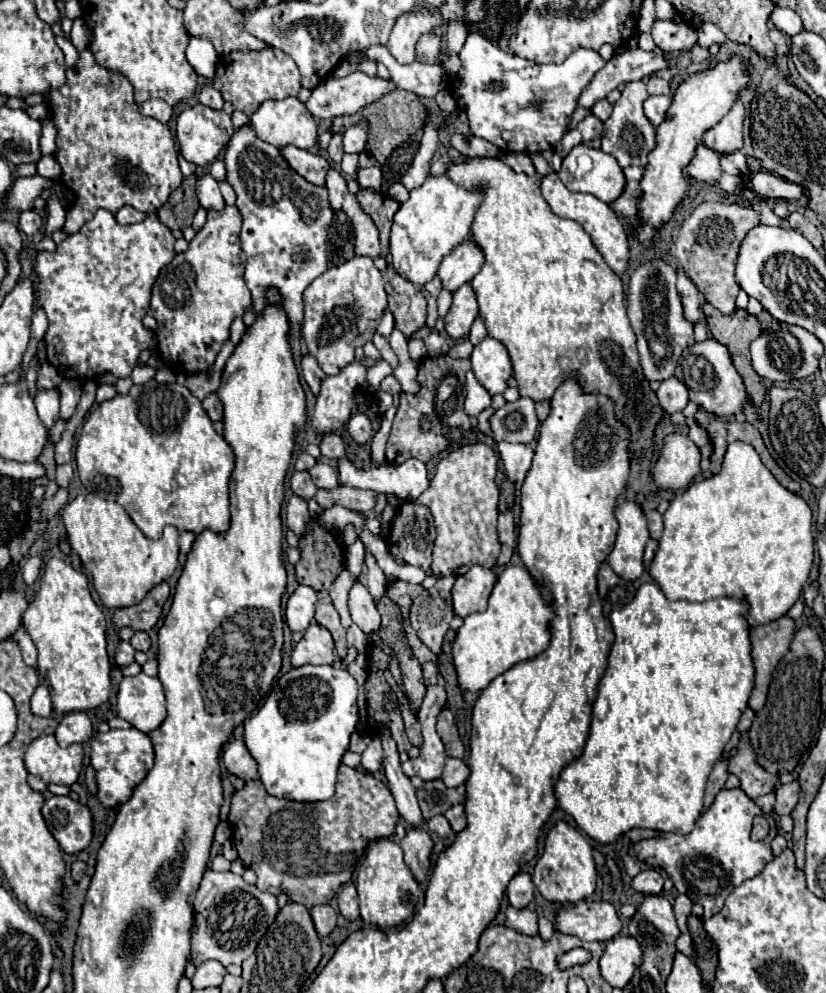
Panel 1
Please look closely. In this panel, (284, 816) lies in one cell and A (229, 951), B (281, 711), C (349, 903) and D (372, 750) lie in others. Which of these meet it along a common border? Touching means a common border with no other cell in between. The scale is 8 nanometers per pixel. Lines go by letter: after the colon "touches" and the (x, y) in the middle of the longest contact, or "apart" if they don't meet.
A: touches (265, 891)
B: touches (302, 801)
C: touches (341, 887)
D: touches (370, 772)

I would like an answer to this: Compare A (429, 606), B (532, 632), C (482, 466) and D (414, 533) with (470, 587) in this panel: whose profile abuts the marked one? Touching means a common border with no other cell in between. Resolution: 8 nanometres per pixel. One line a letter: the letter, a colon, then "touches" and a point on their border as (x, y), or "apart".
A: touches (452, 596)
B: touches (488, 598)
C: touches (475, 565)
D: apart

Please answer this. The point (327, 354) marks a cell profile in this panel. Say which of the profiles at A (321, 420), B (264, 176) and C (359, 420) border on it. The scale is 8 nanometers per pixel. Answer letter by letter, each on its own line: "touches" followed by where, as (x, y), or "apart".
A: touches (341, 369)
B: touches (303, 303)
C: apart

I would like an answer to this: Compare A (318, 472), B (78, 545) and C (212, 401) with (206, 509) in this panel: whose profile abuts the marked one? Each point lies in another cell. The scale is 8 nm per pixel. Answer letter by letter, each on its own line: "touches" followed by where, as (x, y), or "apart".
A: apart
B: touches (132, 519)
C: touches (206, 412)

